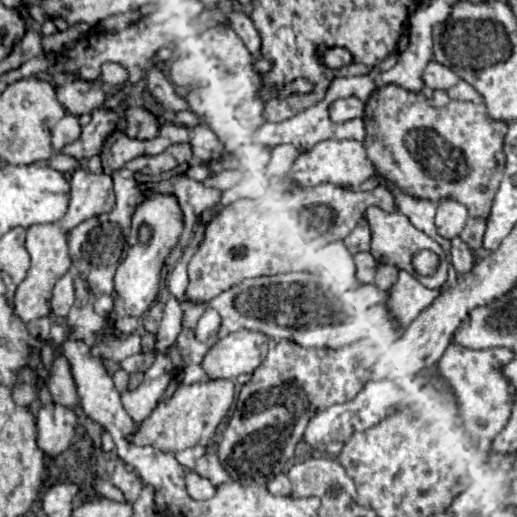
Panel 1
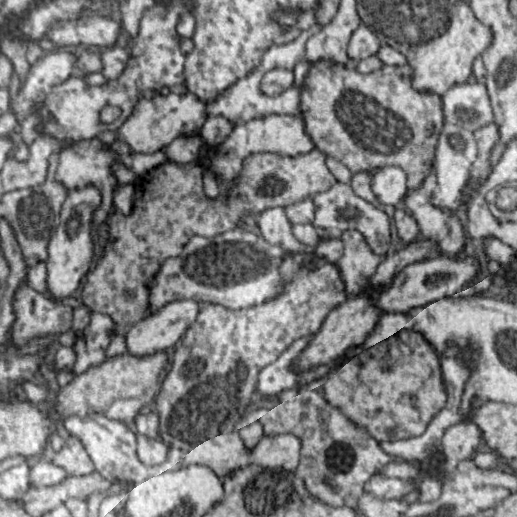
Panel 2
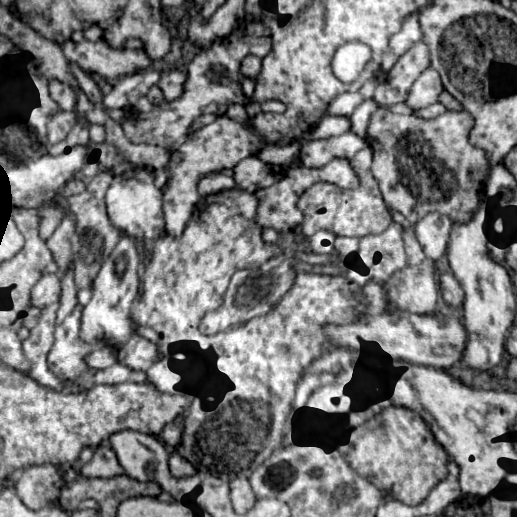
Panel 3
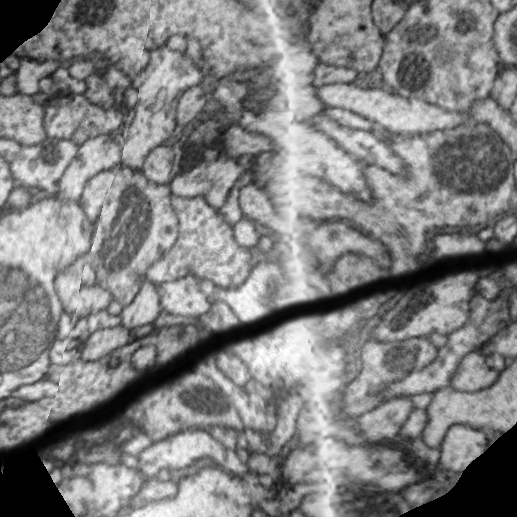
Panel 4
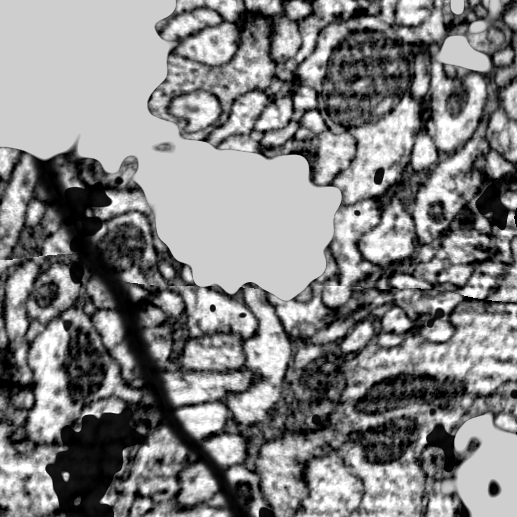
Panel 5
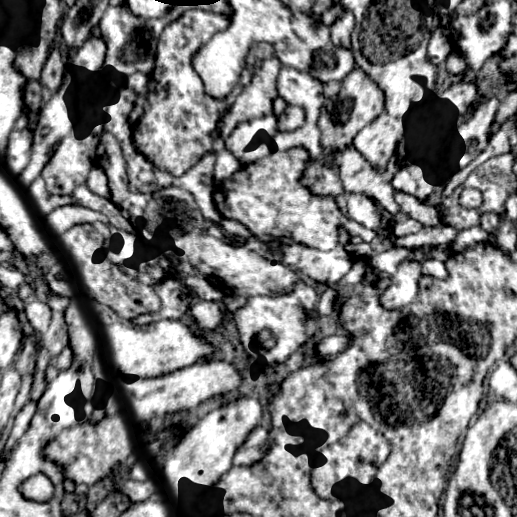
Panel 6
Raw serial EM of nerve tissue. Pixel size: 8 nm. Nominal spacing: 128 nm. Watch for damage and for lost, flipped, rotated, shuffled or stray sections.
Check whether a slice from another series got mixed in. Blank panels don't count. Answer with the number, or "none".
none

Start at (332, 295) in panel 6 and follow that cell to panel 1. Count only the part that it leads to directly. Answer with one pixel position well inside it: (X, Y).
(388, 274)

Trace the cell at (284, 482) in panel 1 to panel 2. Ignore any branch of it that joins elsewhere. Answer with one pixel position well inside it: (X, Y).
(252, 434)

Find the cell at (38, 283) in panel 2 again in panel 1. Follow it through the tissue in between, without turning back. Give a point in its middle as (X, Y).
(105, 305)

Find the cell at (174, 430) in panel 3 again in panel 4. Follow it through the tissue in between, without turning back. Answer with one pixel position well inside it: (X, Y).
(506, 228)

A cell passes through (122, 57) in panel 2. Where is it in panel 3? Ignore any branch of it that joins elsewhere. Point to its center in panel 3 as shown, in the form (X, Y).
(172, 83)

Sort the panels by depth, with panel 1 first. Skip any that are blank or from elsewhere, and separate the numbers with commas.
1, 2, 3, 4, 5, 6

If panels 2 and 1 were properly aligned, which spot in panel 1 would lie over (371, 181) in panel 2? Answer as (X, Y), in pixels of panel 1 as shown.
(427, 214)

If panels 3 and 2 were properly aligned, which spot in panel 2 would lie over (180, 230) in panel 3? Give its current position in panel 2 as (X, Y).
(124, 207)

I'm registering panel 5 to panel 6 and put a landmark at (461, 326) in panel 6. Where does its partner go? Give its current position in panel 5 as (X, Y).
(434, 384)

